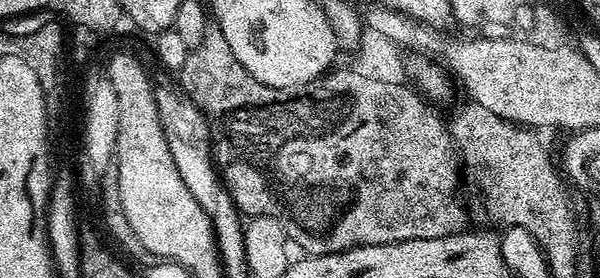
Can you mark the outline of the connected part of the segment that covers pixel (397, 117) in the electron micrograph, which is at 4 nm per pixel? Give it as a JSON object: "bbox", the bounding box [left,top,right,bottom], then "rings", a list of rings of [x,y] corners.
{"bbox":[180,26,467,256],"rings":[[[217,26],[207,27],[200,46],[190,50],[182,67],[180,79],[185,99],[202,112],[207,120],[207,126],[210,127],[212,156],[229,199],[234,201],[239,213],[247,217],[275,216],[284,226],[287,241],[291,245],[299,244],[303,248],[301,250],[303,253],[323,256],[333,252],[343,252],[349,248],[359,248],[365,244],[391,244],[420,238],[444,238],[467,227],[466,208],[458,197],[460,157],[458,149],[454,147],[454,139],[450,136],[447,121],[443,117],[441,120],[430,109],[433,107],[409,83],[376,82],[375,79],[364,78],[363,75],[357,74],[353,67],[338,66],[327,71],[326,75],[317,76],[312,82],[303,84],[300,88],[269,88],[256,82],[256,78],[252,78],[252,74],[248,74],[248,70],[244,70],[240,62],[236,62],[232,46],[228,46],[227,39]]]}

